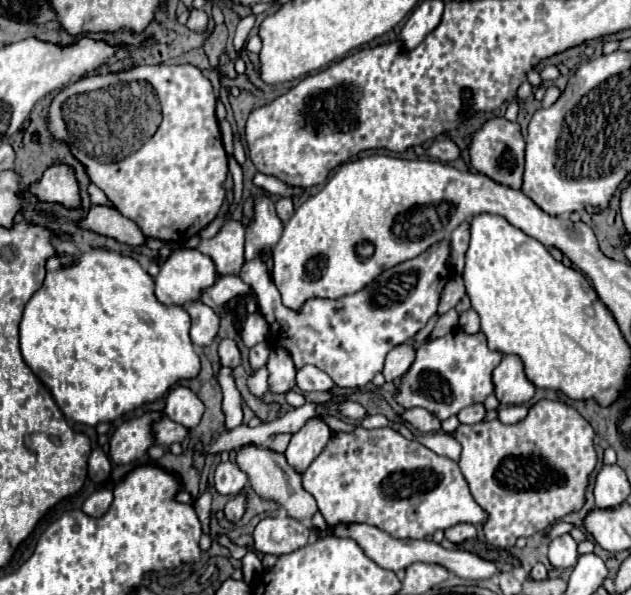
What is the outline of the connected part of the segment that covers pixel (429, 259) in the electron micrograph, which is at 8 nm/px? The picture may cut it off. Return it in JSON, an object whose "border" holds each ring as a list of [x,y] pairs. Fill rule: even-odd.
{"border":[[[443,240],[429,246],[417,258],[381,272],[361,292],[343,296],[341,300],[309,298],[299,310],[283,306],[281,294],[269,280],[263,260],[245,262],[239,276],[259,298],[259,312],[269,324],[271,346],[275,340],[275,346],[287,350],[295,368],[311,364],[329,374],[339,388],[361,388],[383,370],[385,356],[395,346],[411,340],[437,312],[439,294],[451,278],[445,266],[447,256],[449,240]]]}

